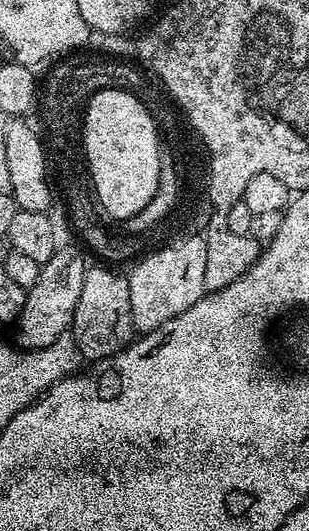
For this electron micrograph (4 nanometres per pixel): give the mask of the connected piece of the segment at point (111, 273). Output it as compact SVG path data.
M96 265L100 267L89 266L84 273L82 281L82 293L78 296L78 305L74 309L74 317L70 334L76 340L81 356L88 361L99 361L108 359L111 355L117 355L118 352L124 350L129 343L133 342L136 326L134 325L134 317L130 313L130 289L128 288L128 280L123 274L119 275L119 270L113 269L108 265Z

